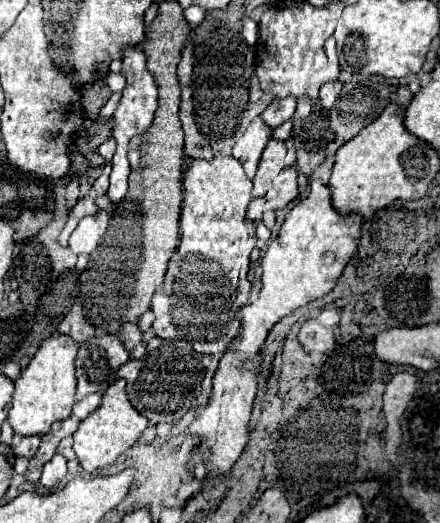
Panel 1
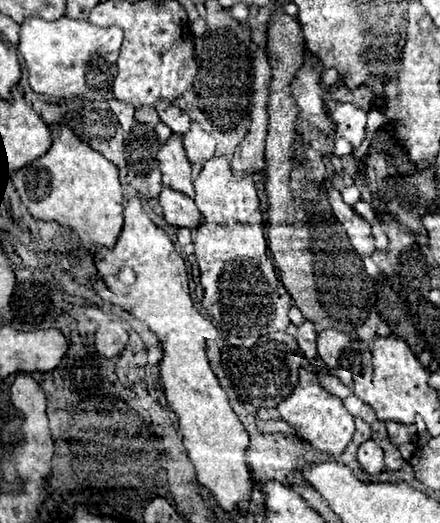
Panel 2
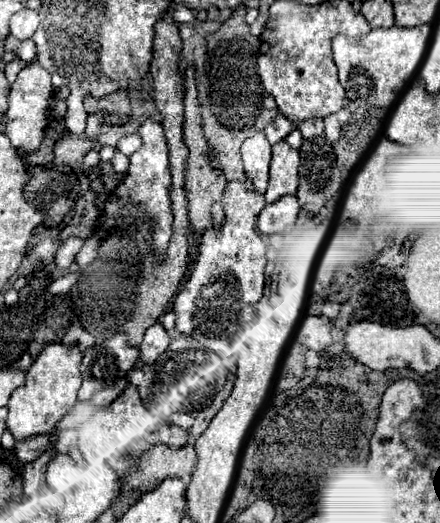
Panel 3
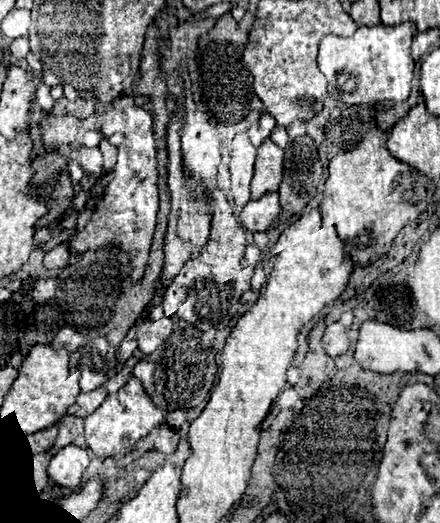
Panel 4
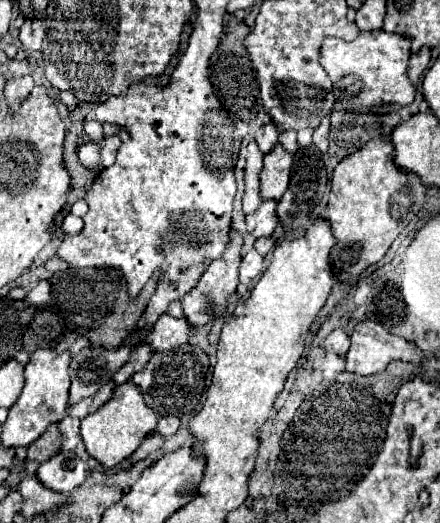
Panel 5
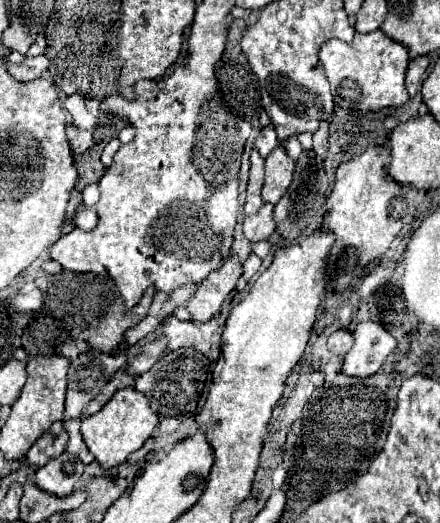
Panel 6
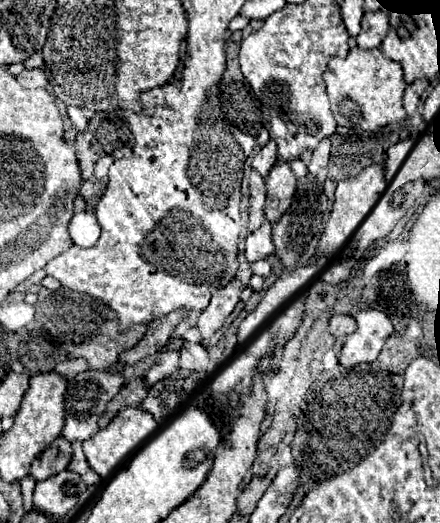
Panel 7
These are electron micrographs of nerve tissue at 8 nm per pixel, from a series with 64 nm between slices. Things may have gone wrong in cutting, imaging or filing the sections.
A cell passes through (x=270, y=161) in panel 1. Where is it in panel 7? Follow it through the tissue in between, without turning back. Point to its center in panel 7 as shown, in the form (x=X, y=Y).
(x=282, y=186)

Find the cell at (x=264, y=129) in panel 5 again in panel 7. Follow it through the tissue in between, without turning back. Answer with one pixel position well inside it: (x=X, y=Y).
(x=265, y=160)

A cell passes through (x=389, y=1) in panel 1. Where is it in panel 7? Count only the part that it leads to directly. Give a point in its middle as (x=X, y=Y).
(x=365, y=90)

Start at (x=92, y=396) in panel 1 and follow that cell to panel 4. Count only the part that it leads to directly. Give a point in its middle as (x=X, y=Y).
(x=116, y=384)

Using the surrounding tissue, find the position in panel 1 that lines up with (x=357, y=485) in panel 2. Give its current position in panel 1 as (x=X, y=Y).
(x=68, y=501)

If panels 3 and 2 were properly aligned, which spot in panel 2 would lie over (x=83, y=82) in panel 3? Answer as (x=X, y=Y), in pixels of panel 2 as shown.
(x=369, y=81)

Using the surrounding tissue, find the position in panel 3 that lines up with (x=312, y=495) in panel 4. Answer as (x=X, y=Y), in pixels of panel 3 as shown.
(x=296, y=488)

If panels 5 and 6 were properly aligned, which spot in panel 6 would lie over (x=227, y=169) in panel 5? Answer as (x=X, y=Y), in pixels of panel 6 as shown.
(x=227, y=169)

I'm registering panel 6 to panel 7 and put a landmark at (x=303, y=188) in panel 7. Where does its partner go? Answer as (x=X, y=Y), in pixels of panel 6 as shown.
(x=304, y=174)

